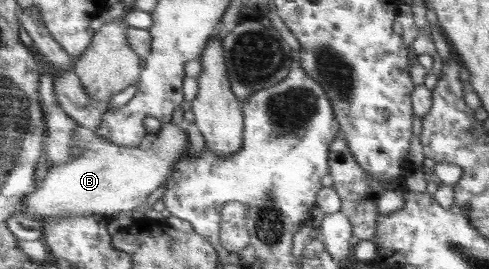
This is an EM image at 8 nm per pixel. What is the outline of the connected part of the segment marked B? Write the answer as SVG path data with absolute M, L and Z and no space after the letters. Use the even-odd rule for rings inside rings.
M184 121L167 123L147 149L119 145L85 126L79 127L77 134L89 145L87 154L68 164L52 165L41 187L26 199L29 216L43 222L55 216L105 215L111 219L121 211L139 209L157 189L166 187L189 143Z

